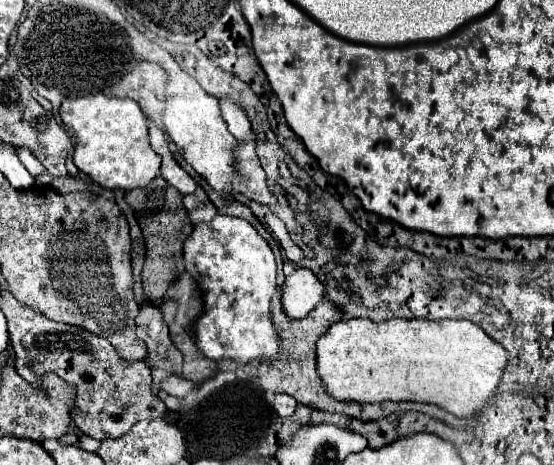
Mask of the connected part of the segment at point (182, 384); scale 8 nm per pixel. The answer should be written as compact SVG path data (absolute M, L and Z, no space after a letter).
M170 374L164 382L162 382L162 390L166 390L170 396L178 396L178 398L184 398L190 390L194 390L196 384L178 376L178 374Z

